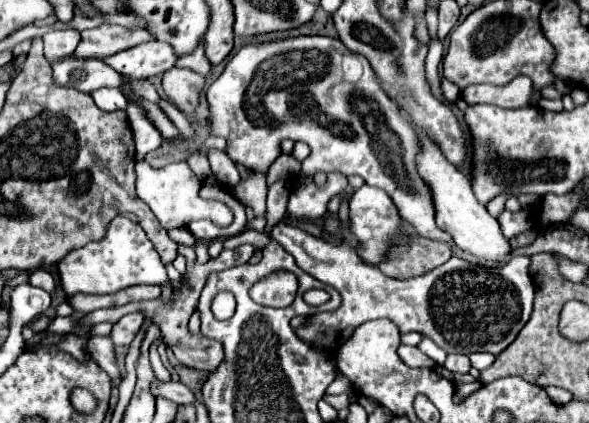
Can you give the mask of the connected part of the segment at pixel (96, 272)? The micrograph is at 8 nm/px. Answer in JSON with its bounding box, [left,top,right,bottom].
[58,216,166,296]

